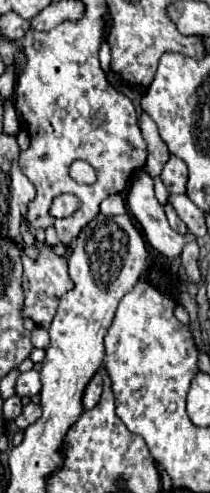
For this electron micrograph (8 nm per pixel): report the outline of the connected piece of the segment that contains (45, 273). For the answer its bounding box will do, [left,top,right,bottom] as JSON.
[24,245,72,329]

